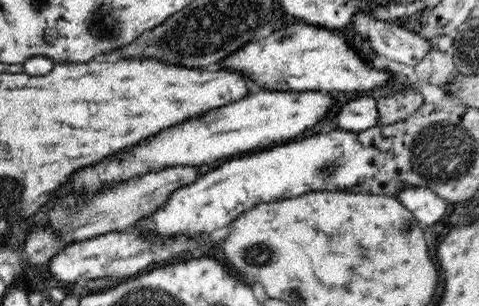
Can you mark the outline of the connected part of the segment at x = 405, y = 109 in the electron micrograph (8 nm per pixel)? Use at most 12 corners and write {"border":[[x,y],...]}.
{"border":[[416,90],[376,101],[378,127],[403,121],[424,102]]}

